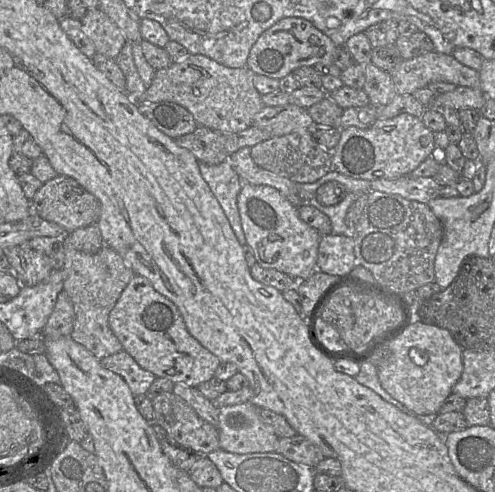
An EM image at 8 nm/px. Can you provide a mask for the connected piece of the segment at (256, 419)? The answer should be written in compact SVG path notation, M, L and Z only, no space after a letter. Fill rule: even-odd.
M251 402L219 408L219 447L236 453L277 451L279 438L263 423Z

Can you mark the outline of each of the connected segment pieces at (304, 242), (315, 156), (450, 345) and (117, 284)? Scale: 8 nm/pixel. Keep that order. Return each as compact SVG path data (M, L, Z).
M242 184L237 206L241 226L256 258L267 269L283 272L296 281L306 280L317 270L318 247L322 235L302 221L298 207L271 186Z
M312 129L295 130L272 137L251 147L251 158L263 170L285 177L295 183L314 183L332 169L332 155L312 135Z
M415 320L388 344L388 357L378 367L383 389L419 415L437 415L463 373L463 349L444 328Z
M64 243L64 255L63 291L72 301L75 312L70 337L97 359L123 350L122 344L109 327L108 318L122 291L136 275L135 272L115 250L108 246L104 246L97 253L87 254L75 249L70 243Z

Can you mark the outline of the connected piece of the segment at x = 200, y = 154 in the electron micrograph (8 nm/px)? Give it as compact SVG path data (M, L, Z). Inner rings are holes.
M203 126L174 139L176 144L189 150L199 162L217 165L227 161L229 154L224 146L224 136Z

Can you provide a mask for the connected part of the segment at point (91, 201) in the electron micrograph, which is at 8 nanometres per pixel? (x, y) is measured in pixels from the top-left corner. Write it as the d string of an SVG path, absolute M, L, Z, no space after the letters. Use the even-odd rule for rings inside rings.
M57 175L43 183L31 199L31 207L39 217L62 226L69 233L97 223L100 216L99 200L75 179L65 175Z

